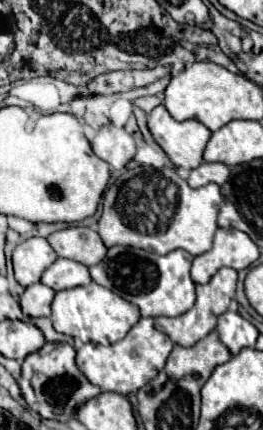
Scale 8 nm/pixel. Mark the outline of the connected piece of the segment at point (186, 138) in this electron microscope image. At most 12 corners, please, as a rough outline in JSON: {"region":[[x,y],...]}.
{"region":[[163,105],[147,115],[153,139],[175,167],[195,169],[211,131],[175,121]]}

